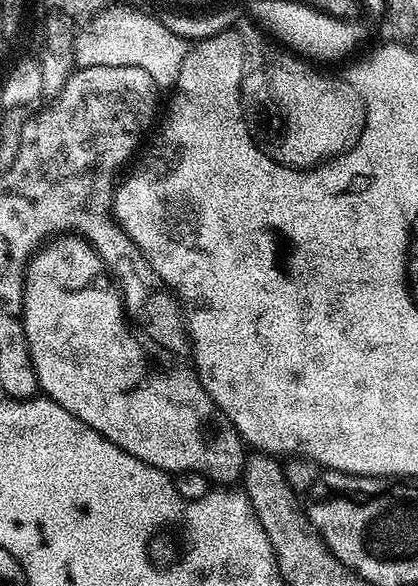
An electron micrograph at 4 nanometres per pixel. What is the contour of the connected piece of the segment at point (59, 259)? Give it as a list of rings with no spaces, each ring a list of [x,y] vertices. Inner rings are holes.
[[[61,234],[34,252],[25,269],[25,301],[21,317],[38,389],[48,399],[63,406],[63,410],[75,414],[79,422],[87,422],[91,430],[103,434],[103,438],[139,458],[139,462],[155,466],[161,472],[198,472],[210,482],[218,480],[221,486],[242,479],[247,448],[240,434],[233,429],[233,423],[217,409],[196,371],[188,367],[173,368],[170,372],[149,369],[140,342],[129,333],[131,324],[125,315],[120,291],[89,241],[76,234]]]

